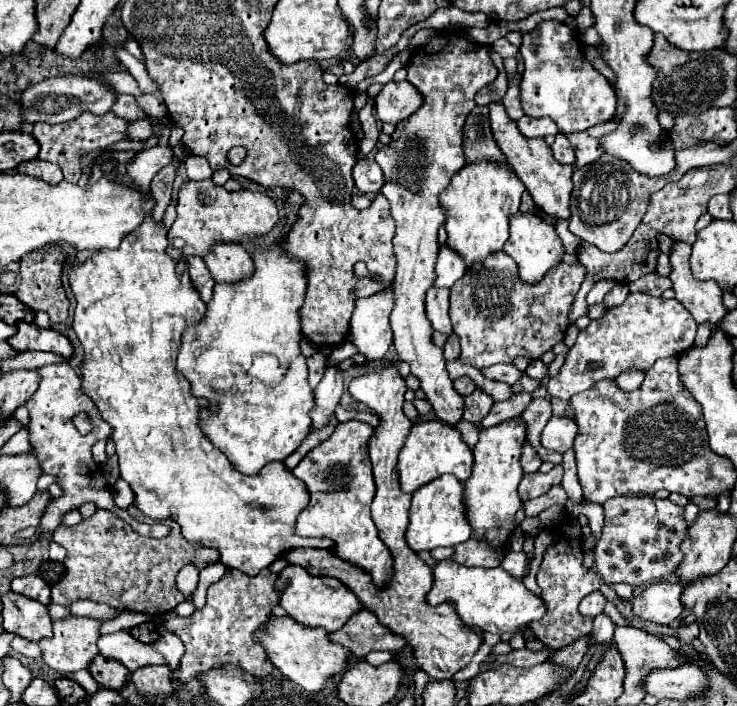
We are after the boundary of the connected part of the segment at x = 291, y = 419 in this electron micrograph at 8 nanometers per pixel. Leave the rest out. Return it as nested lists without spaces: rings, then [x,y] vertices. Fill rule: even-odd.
[[[272,245],[266,249],[256,249],[254,255],[254,273],[250,279],[242,279],[240,283],[216,283],[214,285],[214,295],[210,303],[206,305],[206,313],[196,325],[190,325],[184,329],[182,335],[182,345],[178,349],[178,369],[184,373],[184,377],[192,383],[194,395],[204,397],[212,403],[218,403],[218,413],[208,415],[206,411],[202,413],[202,429],[208,435],[208,439],[230,459],[230,463],[244,475],[258,475],[260,469],[266,463],[272,461],[284,461],[288,455],[292,455],[300,443],[308,437],[310,433],[310,409],[314,407],[314,389],[308,385],[308,367],[306,367],[306,357],[300,353],[300,341],[302,341],[302,327],[300,327],[300,307],[304,305],[304,295],[306,295],[306,275],[308,275],[308,265],[304,261],[298,261],[290,257],[282,245]]]

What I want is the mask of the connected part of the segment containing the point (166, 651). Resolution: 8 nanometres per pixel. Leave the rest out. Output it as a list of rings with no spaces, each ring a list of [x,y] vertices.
[[[158,617],[156,623],[158,623],[158,629],[160,629],[160,639],[154,643],[154,649],[164,655],[164,661],[170,669],[178,669],[180,659],[184,655],[184,645],[174,633],[170,633],[162,627],[162,617]]]

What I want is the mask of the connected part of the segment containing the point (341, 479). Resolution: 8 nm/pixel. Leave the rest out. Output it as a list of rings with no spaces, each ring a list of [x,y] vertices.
[[[362,421],[340,423],[332,437],[312,449],[292,471],[296,479],[306,485],[310,495],[308,507],[298,515],[296,533],[306,537],[328,537],[334,541],[334,551],[344,561],[362,567],[372,575],[378,587],[384,587],[392,577],[390,549],[378,537],[378,529],[370,517],[370,503],[374,499],[374,479],[368,455],[368,441],[374,427]]]

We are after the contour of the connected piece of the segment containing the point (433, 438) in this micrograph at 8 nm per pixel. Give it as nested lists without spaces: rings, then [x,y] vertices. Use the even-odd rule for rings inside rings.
[[[424,421],[414,423],[404,447],[398,453],[398,481],[404,493],[414,493],[422,485],[438,479],[444,473],[456,475],[460,481],[466,481],[472,475],[472,451],[462,441],[460,433],[454,427],[444,425],[442,421]]]

